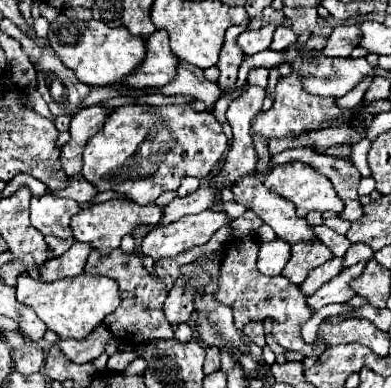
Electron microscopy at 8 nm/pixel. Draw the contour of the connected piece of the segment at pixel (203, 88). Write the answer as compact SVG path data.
M179 61L179 69L175 75L175 81L171 81L165 87L148 87L143 88L149 95L193 95L199 101L207 103L209 107L215 105L215 101L221 97L221 91L217 87L217 83L211 83L205 79L203 69L187 63L187 61Z

